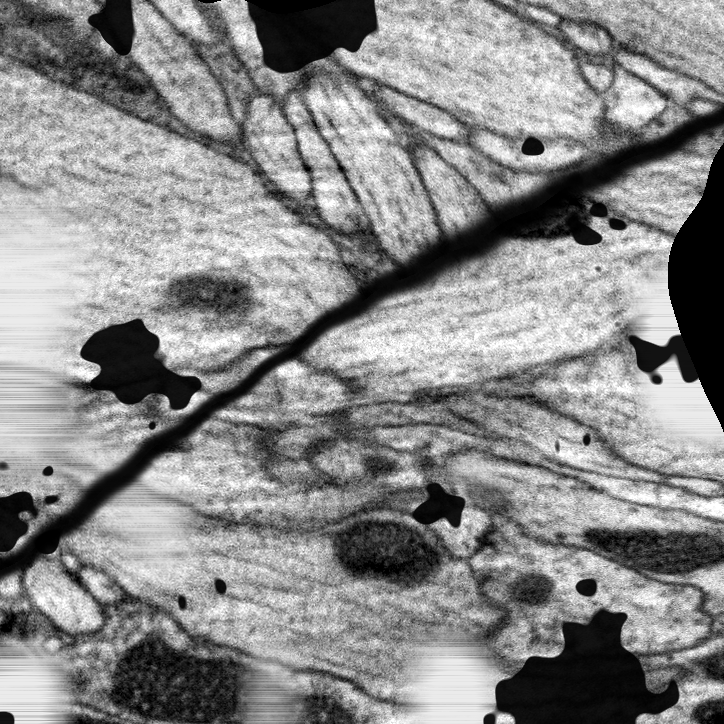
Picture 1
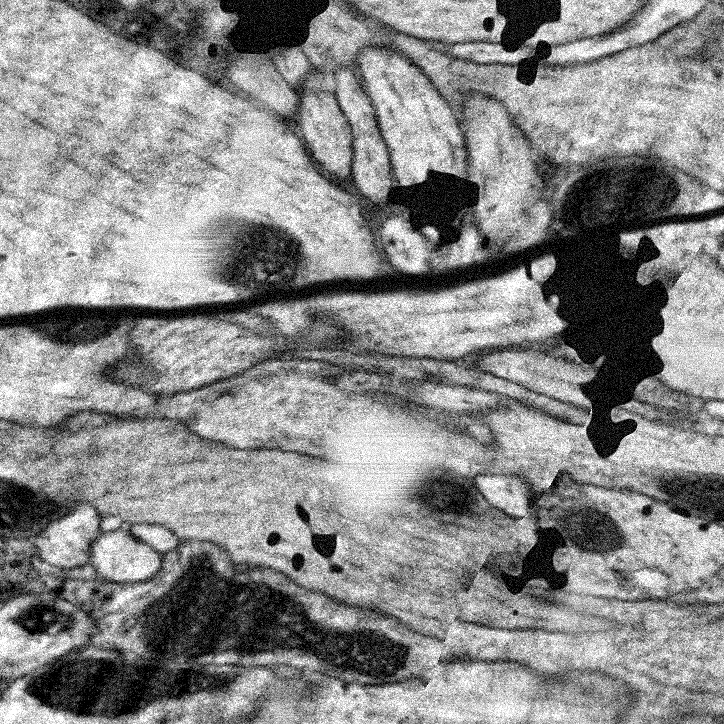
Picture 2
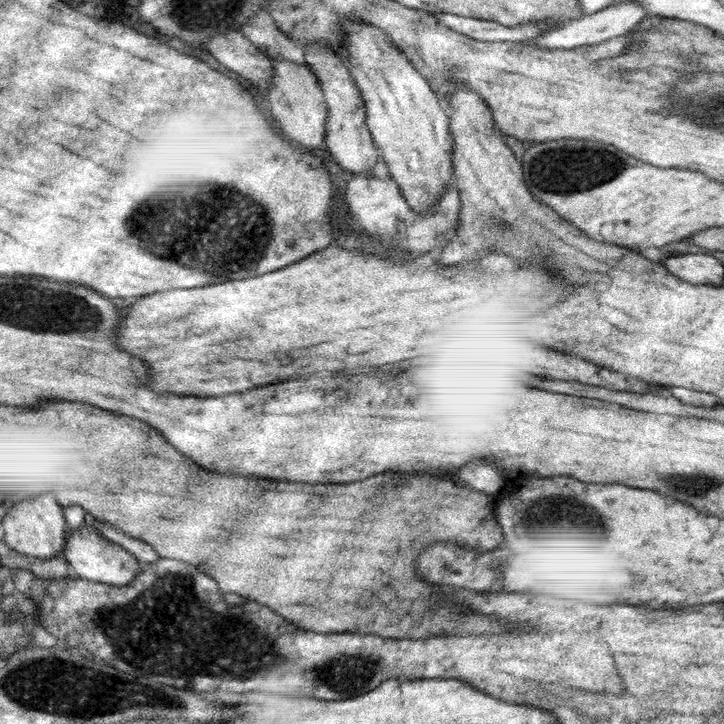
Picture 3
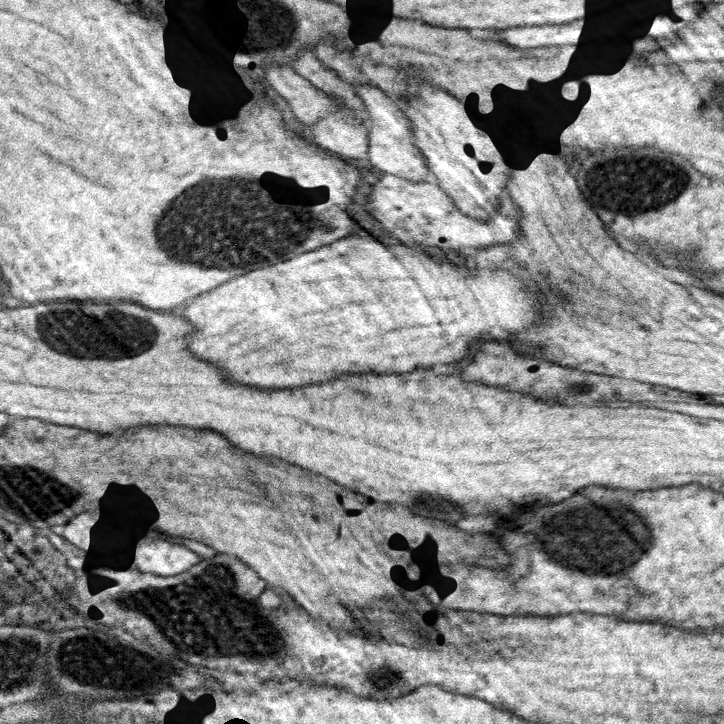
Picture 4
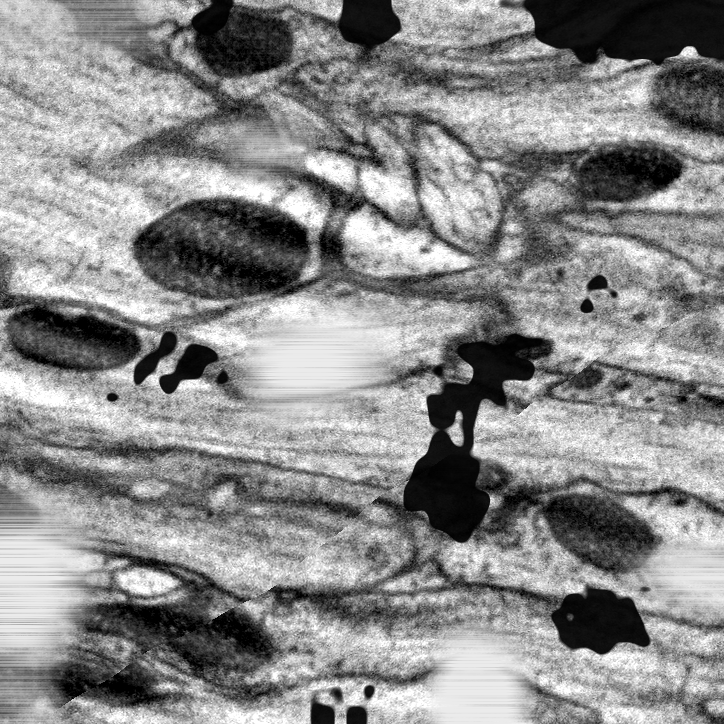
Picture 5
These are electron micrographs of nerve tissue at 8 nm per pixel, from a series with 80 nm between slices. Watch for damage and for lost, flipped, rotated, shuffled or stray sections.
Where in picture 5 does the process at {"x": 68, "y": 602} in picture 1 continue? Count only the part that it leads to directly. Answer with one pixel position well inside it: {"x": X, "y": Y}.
{"x": 139, "y": 581}

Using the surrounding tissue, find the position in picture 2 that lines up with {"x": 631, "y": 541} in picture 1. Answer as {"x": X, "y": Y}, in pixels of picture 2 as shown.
{"x": 679, "y": 480}

